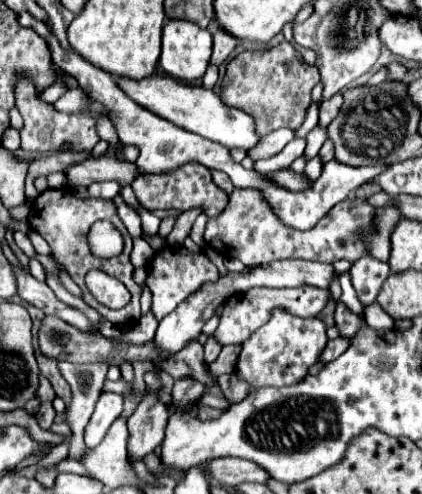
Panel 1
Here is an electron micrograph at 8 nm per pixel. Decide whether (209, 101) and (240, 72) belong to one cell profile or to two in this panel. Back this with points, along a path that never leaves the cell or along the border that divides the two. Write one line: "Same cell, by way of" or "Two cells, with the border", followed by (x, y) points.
Two cells, with the border (219, 95), (226, 105), (237, 107), (242, 109), (242, 111), (252, 114), (252, 117), (256, 120), (256, 131), (259, 132), (261, 138)

